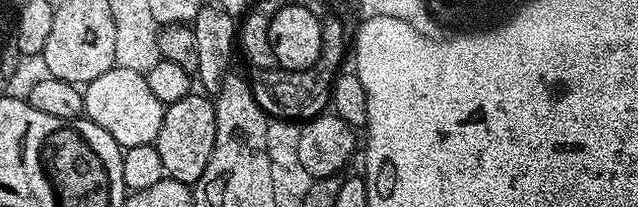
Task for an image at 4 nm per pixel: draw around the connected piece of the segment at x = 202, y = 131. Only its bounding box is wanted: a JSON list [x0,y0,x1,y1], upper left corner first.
[154,94,216,186]

